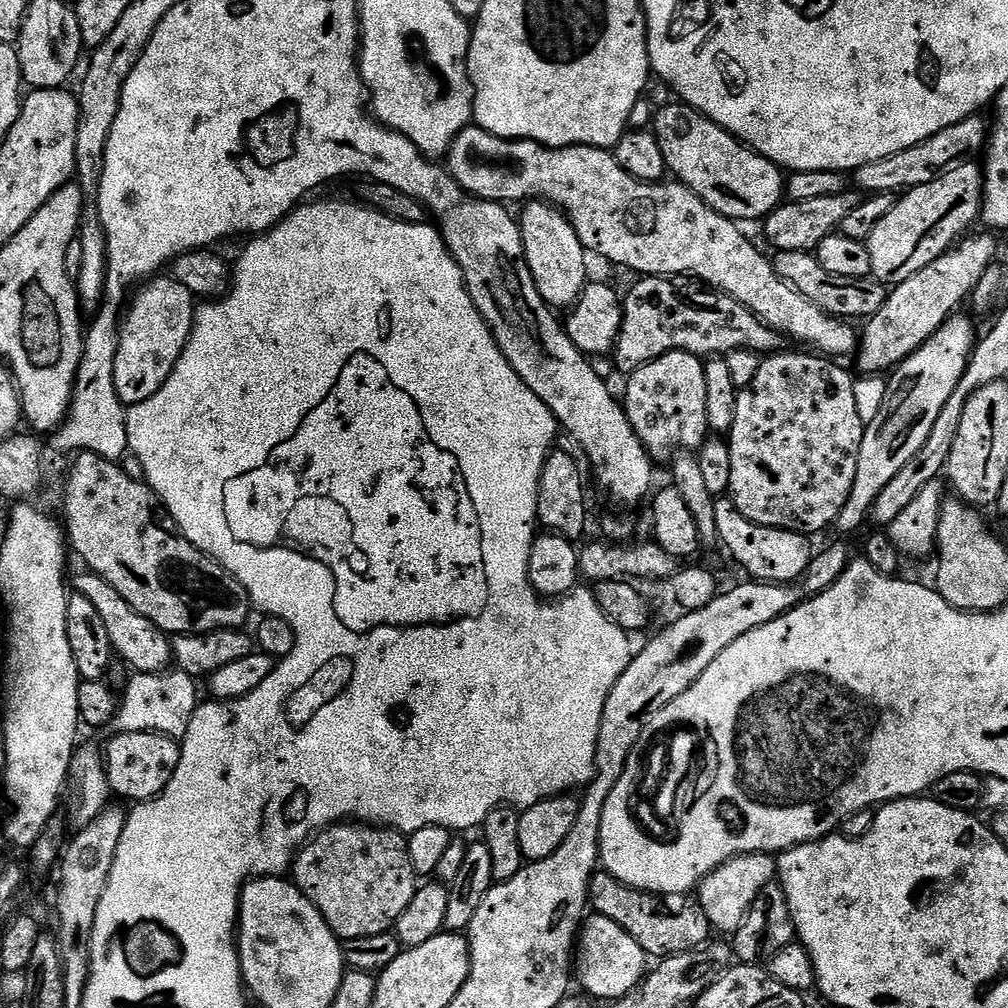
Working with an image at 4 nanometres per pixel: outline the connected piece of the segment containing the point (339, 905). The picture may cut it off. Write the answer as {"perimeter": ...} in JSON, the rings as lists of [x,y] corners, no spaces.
{"perimeter":[[[337,822],[315,833],[312,839],[299,849],[294,861],[295,872],[294,883],[304,891],[306,898],[310,898],[310,902],[314,902],[314,906],[326,918],[326,922],[335,936],[340,937],[341,941],[344,942],[352,939],[366,938],[370,935],[382,935],[383,932],[392,932],[398,920],[402,918],[406,908],[410,906],[412,899],[416,897],[418,891],[418,883],[416,884],[416,880],[418,881],[418,873],[410,858],[410,850],[408,849],[408,841],[405,833],[383,826],[369,826],[363,822]]]}

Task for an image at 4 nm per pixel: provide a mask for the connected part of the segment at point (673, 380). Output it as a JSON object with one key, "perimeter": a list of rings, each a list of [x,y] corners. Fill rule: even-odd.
{"perimeter":[[[668,352],[627,377],[628,389],[622,395],[624,412],[653,461],[671,461],[681,450],[699,450],[708,440],[704,365],[701,357],[689,352]]]}

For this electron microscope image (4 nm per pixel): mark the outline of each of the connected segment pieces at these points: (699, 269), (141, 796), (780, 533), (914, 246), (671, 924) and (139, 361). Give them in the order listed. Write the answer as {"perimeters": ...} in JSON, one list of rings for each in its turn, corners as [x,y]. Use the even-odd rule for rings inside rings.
{"perimeters":[[[[469,126],[456,136],[446,153],[446,167],[470,196],[480,200],[509,202],[547,202],[561,209],[567,216],[582,246],[593,257],[601,256],[612,264],[621,264],[641,277],[666,276],[695,278],[719,291],[733,296],[746,310],[750,310],[783,337],[794,336],[810,344],[817,353],[828,358],[855,357],[858,352],[858,332],[847,320],[823,312],[810,298],[798,294],[776,273],[776,265],[768,260],[744,237],[735,220],[727,220],[708,205],[694,189],[679,182],[647,184],[634,178],[616,161],[611,151],[579,144],[573,148],[547,148],[533,140],[507,140],[490,134],[484,128]]],[[[121,732],[115,737],[108,746],[108,752],[106,750],[108,778],[113,793],[124,800],[132,800],[131,802],[147,802],[161,796],[180,761],[181,745],[175,739],[157,732]]],[[[720,498],[716,502],[716,521],[719,528],[719,543],[728,547],[728,552],[749,572],[756,582],[790,584],[805,575],[812,562],[814,548],[808,545],[809,537],[803,532],[787,532],[781,528],[767,528],[750,522],[743,516],[736,503],[730,498]]],[[[976,162],[961,163],[959,166],[945,171],[929,184],[908,189],[897,199],[894,210],[890,210],[890,214],[886,214],[886,218],[882,218],[882,222],[878,222],[878,226],[874,228],[866,243],[870,250],[872,276],[881,284],[895,286],[906,282],[906,278],[914,278],[914,274],[918,274],[918,270],[926,270],[926,266],[930,266],[930,262],[934,262],[939,256],[944,255],[969,231],[967,228],[975,220],[981,219],[984,202],[984,173],[981,165],[974,163]]],[[[603,870],[597,871],[592,878],[590,908],[593,913],[604,915],[622,926],[652,958],[673,956],[688,952],[691,948],[699,948],[709,943],[714,932],[710,918],[706,918],[706,910],[702,910],[699,899],[688,894],[662,896],[643,892],[620,883]]],[[[153,279],[151,281],[152,288],[146,289],[144,296],[137,298],[136,309],[129,316],[127,313],[126,323],[120,331],[120,348],[116,352],[116,361],[114,362],[114,386],[121,404],[125,406],[141,404],[154,394],[158,394],[158,390],[176,369],[178,358],[184,353],[184,348],[192,337],[192,325],[198,311],[197,301],[192,292],[186,290],[186,286],[182,286],[176,279],[160,279]]]]}

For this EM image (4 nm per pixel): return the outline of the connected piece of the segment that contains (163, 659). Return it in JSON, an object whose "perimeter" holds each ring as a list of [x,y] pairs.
{"perimeter":[[[95,574],[80,576],[76,580],[75,591],[81,596],[90,598],[94,606],[98,606],[98,614],[102,614],[102,622],[106,622],[106,634],[110,634],[112,651],[117,657],[120,656],[132,667],[133,673],[167,673],[173,663],[172,640],[169,633],[164,632],[157,624],[150,622],[114,586],[107,584],[102,577]]]}

